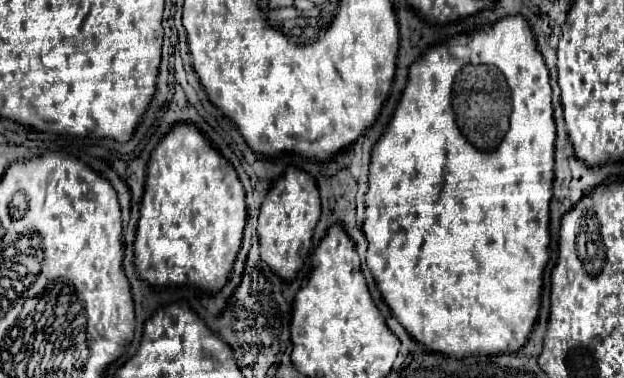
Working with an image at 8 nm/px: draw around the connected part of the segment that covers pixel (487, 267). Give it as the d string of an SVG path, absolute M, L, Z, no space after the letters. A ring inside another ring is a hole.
M503 18L495 22L495 26L476 29L475 33L469 36L467 44L469 48L465 46L465 38L457 38L457 44L455 40L437 44L429 48L429 52L423 54L411 66L409 82L407 82L407 88L403 90L403 96L393 114L393 120L389 122L385 134L379 138L379 142L373 146L373 152L371 152L369 190L365 196L367 206L365 206L365 222L363 222L363 234L369 240L367 266L385 302L393 310L395 318L419 344L425 344L429 352L439 352L453 358L479 356L479 354L513 354L527 342L529 332L533 330L533 324L539 316L543 270L549 262L549 240L551 240L549 238L549 202L553 194L553 162L555 162L555 156L553 156L555 122L553 122L553 106L551 106L549 70L543 62L543 56L539 54L535 46L535 38L531 38L531 30L527 30L527 22L523 22L523 18Z

